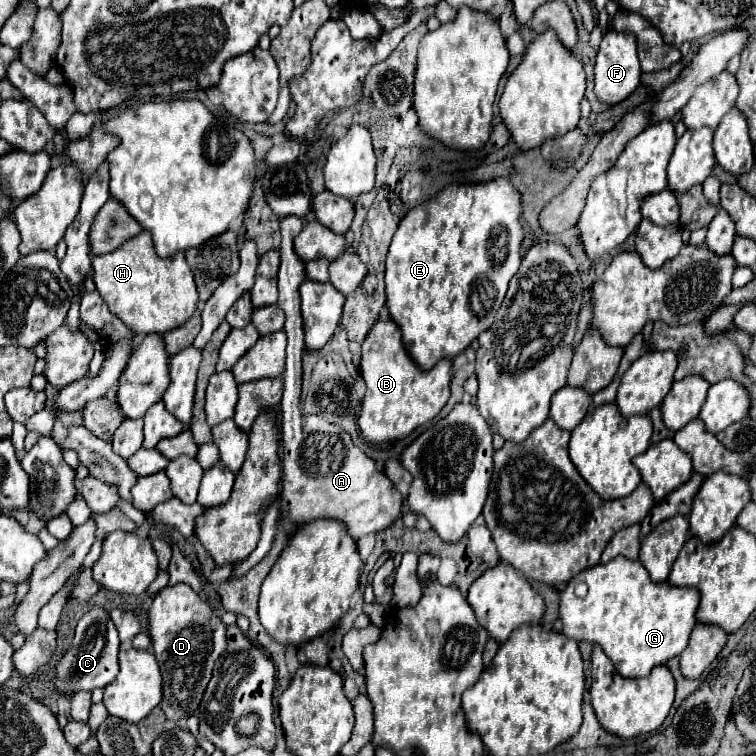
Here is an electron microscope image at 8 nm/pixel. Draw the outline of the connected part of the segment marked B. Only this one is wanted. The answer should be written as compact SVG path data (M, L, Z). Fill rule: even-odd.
M378 319L362 343L360 373L366 383L366 395L362 399L362 411L358 417L360 433L370 443L382 443L402 439L412 429L434 419L450 397L452 361L442 359L432 369L422 371L402 343L398 325L392 319Z

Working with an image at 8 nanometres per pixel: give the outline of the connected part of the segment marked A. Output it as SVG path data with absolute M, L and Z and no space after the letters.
M286 215L280 219L280 273L278 273L278 307L286 315L284 333L288 335L284 393L282 393L282 515L292 525L302 525L314 519L338 519L346 523L348 533L360 539L390 527L402 517L404 499L392 481L378 471L376 463L364 455L350 439L350 435L318 415L304 415L300 411L300 377L304 331L300 321L300 303L296 289L304 281L304 263L294 255L292 241L304 227L304 219Z

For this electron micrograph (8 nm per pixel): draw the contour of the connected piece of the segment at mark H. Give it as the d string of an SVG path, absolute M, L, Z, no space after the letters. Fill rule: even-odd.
M144 231L132 237L124 249L94 257L92 269L96 289L108 309L112 309L112 313L118 315L136 335L164 335L176 327L182 327L200 303L192 269L188 269L184 253L174 253L168 259L160 259L152 249L152 239Z

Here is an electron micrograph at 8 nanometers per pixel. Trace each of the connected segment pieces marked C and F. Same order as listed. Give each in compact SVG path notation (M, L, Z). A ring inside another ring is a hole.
M92 607L78 621L72 645L62 655L62 661L58 661L56 665L56 671L52 675L52 689L60 689L62 693L74 695L78 691L92 691L96 687L106 687L108 683L114 681L118 673L118 651L120 651L120 639L116 627L112 625L110 615L102 607Z
M608 31L600 43L600 51L596 57L594 65L594 75L596 75L596 85L594 93L602 103L616 105L624 101L640 83L640 63L638 63L638 41L634 33L628 31Z

